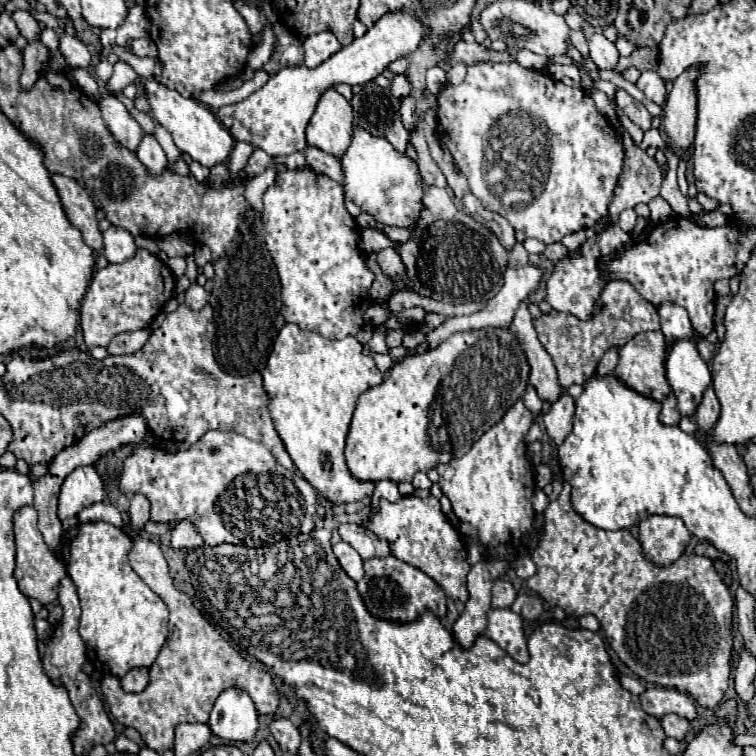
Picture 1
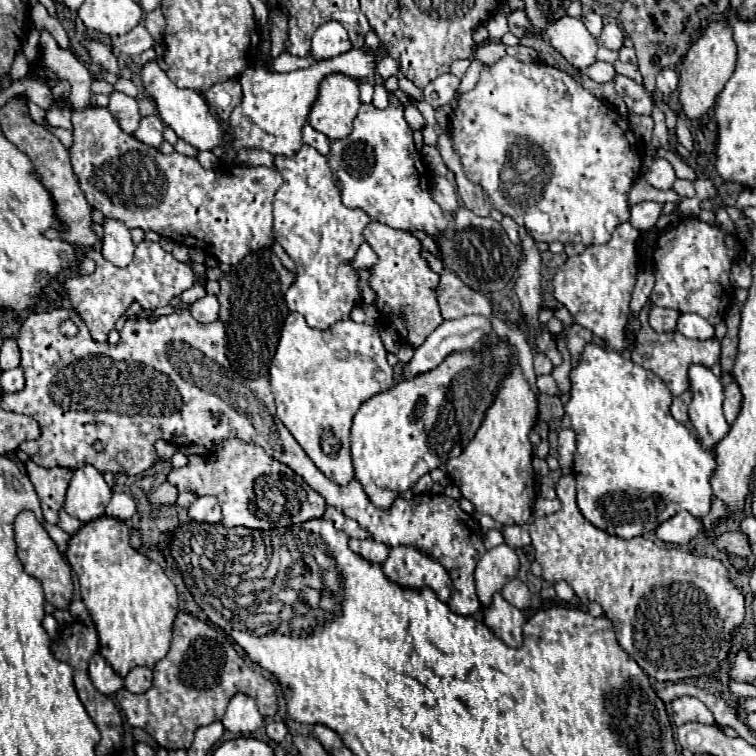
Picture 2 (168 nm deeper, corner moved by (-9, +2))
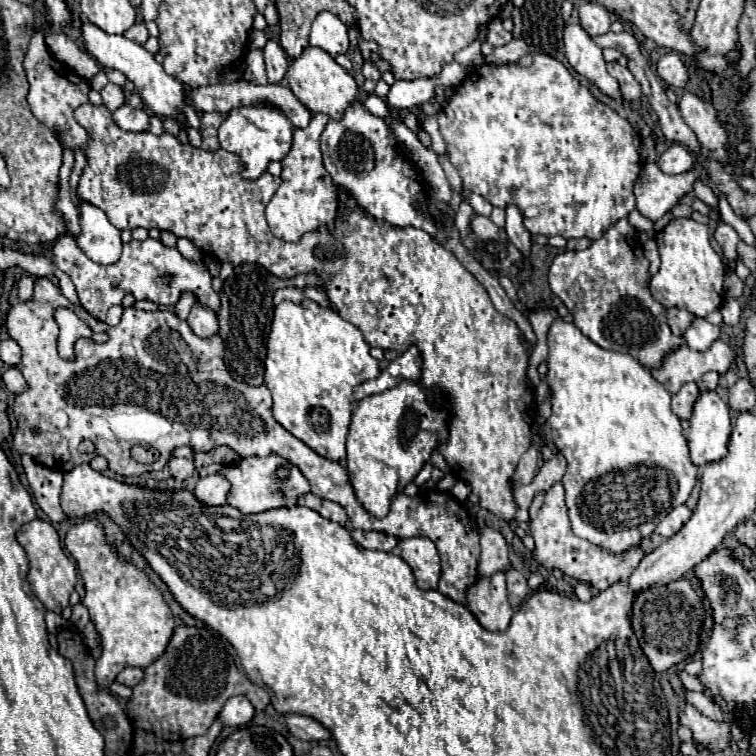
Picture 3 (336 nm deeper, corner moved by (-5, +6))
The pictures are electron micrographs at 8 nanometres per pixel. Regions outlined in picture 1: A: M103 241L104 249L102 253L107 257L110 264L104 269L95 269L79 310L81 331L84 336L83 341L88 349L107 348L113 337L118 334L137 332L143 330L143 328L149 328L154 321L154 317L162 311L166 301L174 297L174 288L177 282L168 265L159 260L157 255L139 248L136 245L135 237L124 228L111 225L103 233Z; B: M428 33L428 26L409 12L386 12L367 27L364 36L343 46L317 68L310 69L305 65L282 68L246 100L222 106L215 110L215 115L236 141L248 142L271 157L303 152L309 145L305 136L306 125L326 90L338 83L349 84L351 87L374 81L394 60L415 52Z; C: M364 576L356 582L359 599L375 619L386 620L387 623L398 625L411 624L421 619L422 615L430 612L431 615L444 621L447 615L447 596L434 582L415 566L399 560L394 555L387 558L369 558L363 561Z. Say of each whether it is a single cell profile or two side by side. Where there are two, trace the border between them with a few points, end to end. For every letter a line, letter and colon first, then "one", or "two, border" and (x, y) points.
A: two, border (139, 248), (128, 259), (119, 263), (110, 263)
B: one
C: one

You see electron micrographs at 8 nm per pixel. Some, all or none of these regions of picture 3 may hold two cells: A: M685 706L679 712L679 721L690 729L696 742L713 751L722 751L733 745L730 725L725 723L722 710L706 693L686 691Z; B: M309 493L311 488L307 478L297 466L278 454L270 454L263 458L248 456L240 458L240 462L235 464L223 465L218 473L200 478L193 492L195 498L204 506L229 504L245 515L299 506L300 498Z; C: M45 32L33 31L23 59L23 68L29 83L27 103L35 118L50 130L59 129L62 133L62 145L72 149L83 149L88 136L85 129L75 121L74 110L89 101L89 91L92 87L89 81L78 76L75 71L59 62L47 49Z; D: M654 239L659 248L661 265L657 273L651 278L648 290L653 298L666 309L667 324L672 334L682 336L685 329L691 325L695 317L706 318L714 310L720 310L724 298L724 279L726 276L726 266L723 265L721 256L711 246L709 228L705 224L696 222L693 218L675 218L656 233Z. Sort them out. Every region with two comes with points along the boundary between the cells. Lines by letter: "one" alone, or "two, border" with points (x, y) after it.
A: two, border (686, 703), (692, 703), (703, 714), (712, 719), (722, 720)
B: two, border (218, 474), (229, 483), (226, 493), (227, 503)
C: one
D: two, border (666, 309), (675, 306), (686, 309), (695, 316)

